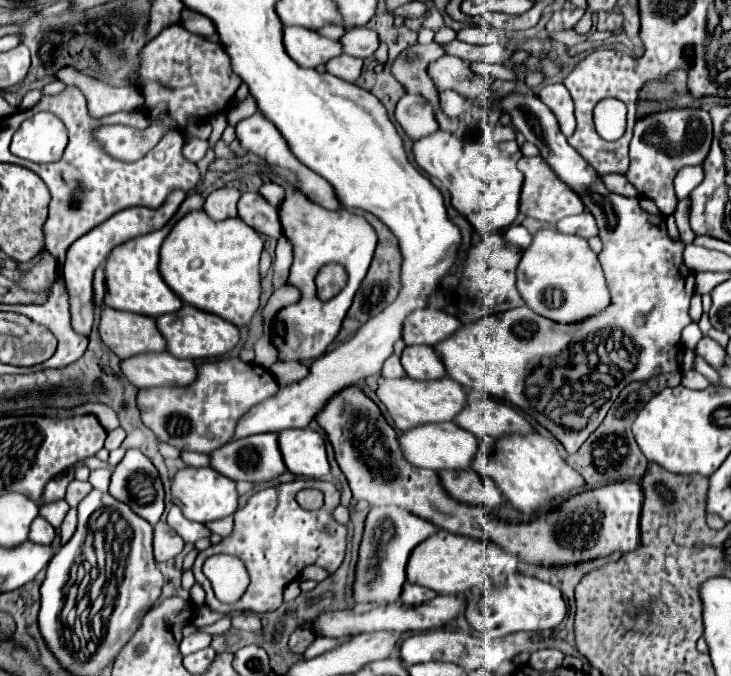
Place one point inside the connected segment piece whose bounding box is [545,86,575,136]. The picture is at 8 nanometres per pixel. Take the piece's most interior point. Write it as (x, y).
(562, 106)

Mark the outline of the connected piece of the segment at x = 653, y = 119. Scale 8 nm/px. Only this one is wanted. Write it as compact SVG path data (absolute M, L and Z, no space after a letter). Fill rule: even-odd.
M673 110L639 120L629 150L631 154L629 182L639 190L643 198L653 200L663 216L671 216L679 202L673 190L675 174L683 166L703 164L711 148L711 138L713 126L705 110Z

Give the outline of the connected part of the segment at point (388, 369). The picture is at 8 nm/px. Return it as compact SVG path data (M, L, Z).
M391 354L391 356L385 360L381 374L383 374L385 378L401 378L401 376L405 376L405 370L403 370L403 366L401 366L401 362L399 362L399 356Z

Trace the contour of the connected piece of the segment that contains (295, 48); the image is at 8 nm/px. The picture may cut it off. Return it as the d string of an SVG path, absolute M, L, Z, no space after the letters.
M285 28L283 44L287 54L303 68L317 68L319 64L327 64L331 58L339 56L341 44L335 40L323 38L317 32L307 28Z

